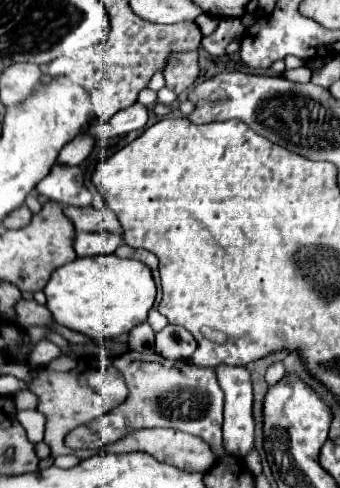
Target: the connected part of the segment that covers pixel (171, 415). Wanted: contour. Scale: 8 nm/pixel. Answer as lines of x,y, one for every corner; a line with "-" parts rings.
130,351
116,357
116,369
124,375
126,385
130,389
130,397
120,407
100,415
98,419
72,429
66,435
66,445
70,449
102,449
108,443
114,443
128,435
128,431
150,429
150,427
174,427
178,431
202,437
214,451
216,457
224,457
226,451
222,447
222,409
224,409
224,393
218,387
214,369
202,369
188,363
188,367
180,367
180,363
162,359
160,361
130,361

